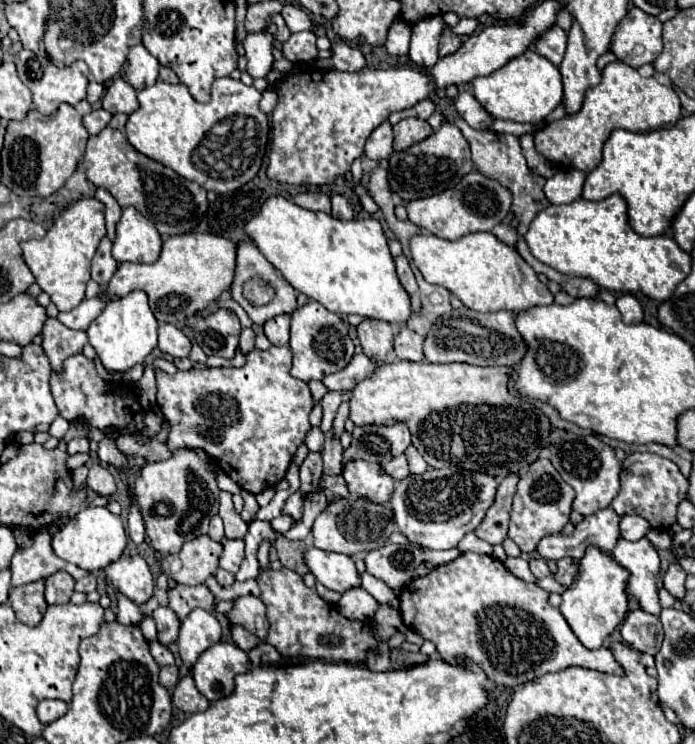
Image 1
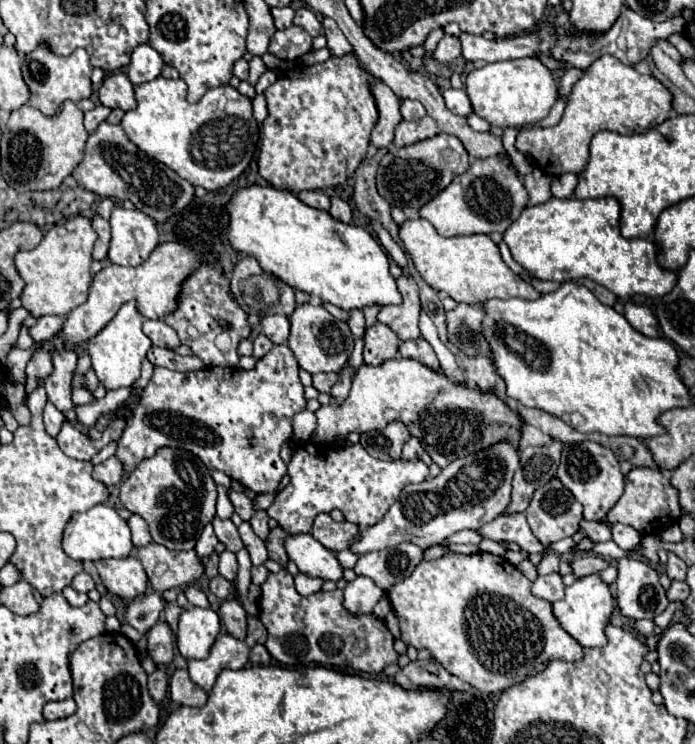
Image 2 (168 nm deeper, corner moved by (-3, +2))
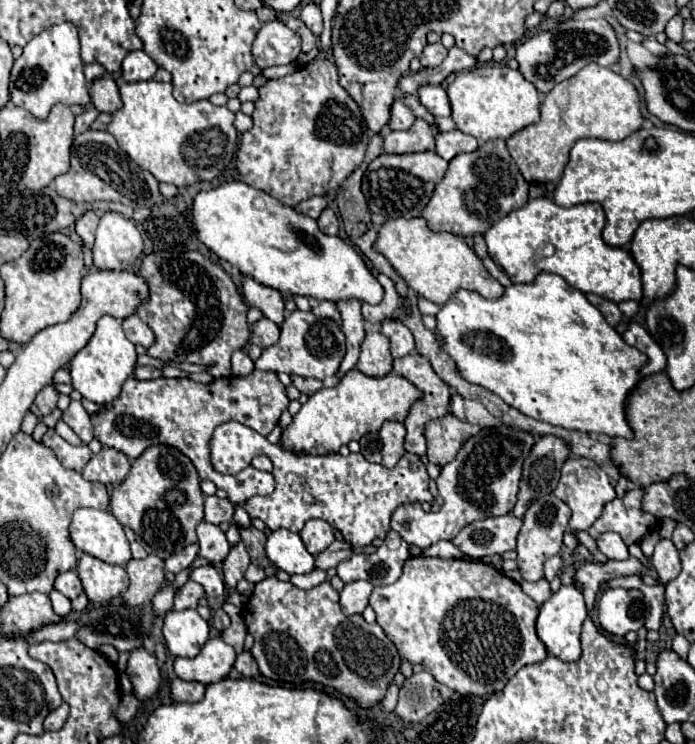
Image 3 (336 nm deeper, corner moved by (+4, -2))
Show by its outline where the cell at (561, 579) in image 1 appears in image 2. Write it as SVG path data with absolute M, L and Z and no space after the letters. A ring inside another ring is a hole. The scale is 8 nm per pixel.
M577 556L573 562L571 562L571 568L573 568L573 574L577 576L587 576L587 574L595 574L595 572L601 572L609 566L607 560L599 558L599 556Z

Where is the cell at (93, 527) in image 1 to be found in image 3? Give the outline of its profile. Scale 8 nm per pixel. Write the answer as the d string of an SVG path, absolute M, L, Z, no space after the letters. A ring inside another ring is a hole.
M78 508L68 532L76 550L102 562L124 566L132 558L122 524L108 510Z

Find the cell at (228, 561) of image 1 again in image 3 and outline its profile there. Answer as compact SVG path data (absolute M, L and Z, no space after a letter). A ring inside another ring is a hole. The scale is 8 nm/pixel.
M200 566L200 568L196 568L196 570L190 574L190 578L192 578L194 582L198 582L198 584L204 586L206 596L216 598L216 596L224 596L224 594L226 594L222 572L220 572L218 568L214 568L214 566Z

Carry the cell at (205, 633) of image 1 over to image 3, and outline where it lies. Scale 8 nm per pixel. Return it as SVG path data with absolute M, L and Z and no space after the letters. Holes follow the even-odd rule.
M170 610L164 616L162 634L172 656L196 656L208 640L208 630L208 622L196 610Z

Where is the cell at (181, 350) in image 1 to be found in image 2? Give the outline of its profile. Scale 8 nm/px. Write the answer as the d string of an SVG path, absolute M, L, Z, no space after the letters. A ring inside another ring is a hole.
M143 320L143 332L145 332L145 336L149 336L153 346L159 346L159 348L177 348L179 346L177 332L173 328L169 328L167 324L163 324L163 320Z

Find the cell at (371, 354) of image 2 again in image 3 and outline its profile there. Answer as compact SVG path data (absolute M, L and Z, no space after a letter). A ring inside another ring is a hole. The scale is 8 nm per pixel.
M368 332L362 342L358 370L366 376L386 376L392 370L390 342L382 332Z

